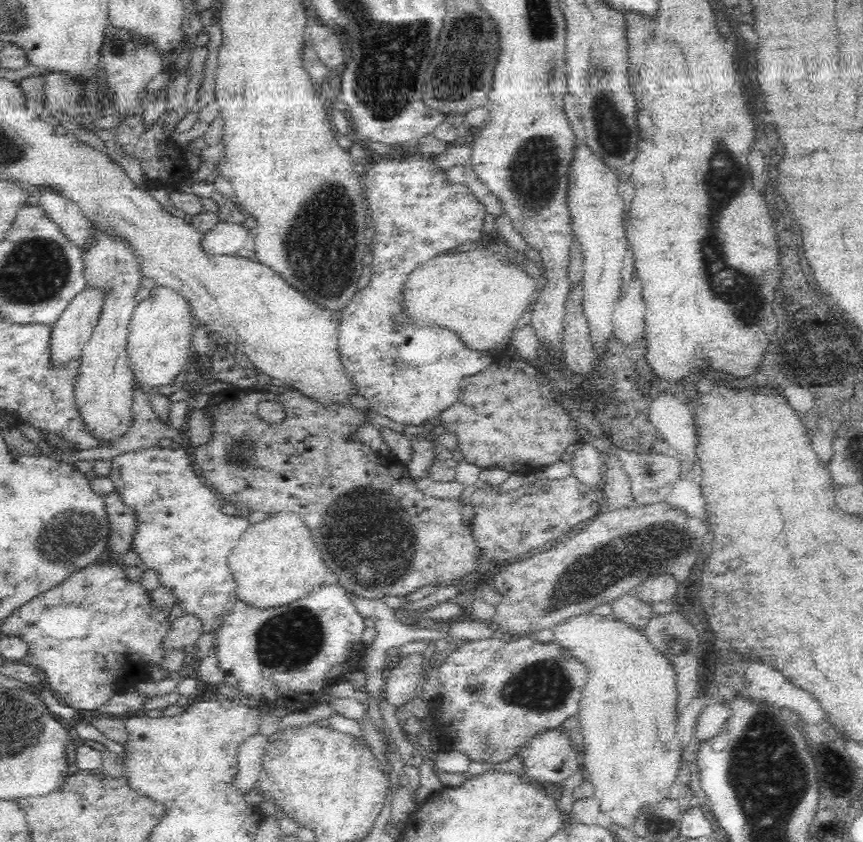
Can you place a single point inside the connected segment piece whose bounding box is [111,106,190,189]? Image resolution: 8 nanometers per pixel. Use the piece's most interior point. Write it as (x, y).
(161, 161)

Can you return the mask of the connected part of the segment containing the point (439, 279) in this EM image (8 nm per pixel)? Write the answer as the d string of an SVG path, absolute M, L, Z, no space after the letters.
M486 245L456 254L446 253L438 255L438 258L430 258L410 274L406 282L406 313L418 323L436 323L450 329L461 336L470 348L487 352L505 341L520 316L530 310L537 296L534 291L536 281L518 262L510 259L510 256L502 255Z

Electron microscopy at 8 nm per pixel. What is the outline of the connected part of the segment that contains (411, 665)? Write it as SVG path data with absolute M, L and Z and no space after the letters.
M418 655L401 659L387 668L384 696L396 708L402 708L416 692L424 660Z

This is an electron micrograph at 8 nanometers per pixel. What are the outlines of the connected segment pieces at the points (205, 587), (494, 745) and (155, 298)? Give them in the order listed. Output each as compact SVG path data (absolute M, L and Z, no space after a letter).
M152 447L148 450L138 450L138 452L128 452L128 454L120 454L116 458L111 459L111 473L109 477L112 479L115 491L122 495L124 503L130 507L130 509L136 511L138 515L138 530L134 534L134 540L132 540L132 549L140 555L140 560L144 562L148 569L156 570L160 572L160 585L166 586L172 589L172 594L176 596L177 603L180 603L180 607L184 610L184 614L196 614L197 618L203 621L205 632L214 632L224 623L224 620L230 615L234 604L238 599L237 584L234 580L234 575L230 571L228 564L230 551L238 544L238 540L242 533L251 525L247 518L247 515L236 513L234 515L226 515L222 513L220 508L223 501L214 496L214 490L202 480L201 476L198 476L198 470L194 466L194 463L186 455L186 448L169 449L161 447Z
M497 636L470 641L455 649L438 668L438 692L430 703L433 743L440 747L438 752L458 752L471 764L507 762L520 755L536 737L558 729L564 719L578 712L586 678L585 666L556 642L540 643L527 636L516 641Z
M156 286L145 300L136 304L128 321L127 357L133 376L152 388L167 386L186 362L195 357L191 345L196 320L189 300L173 288Z

